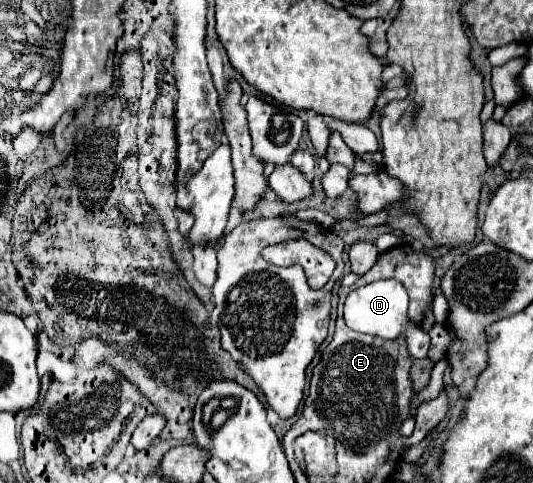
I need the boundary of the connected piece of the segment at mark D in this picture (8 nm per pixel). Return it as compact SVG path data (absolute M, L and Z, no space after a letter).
M380 279L380 281L374 281L370 285L350 291L344 303L344 321L350 329L358 333L378 335L382 339L394 339L398 335L406 335L410 355L414 359L424 359L430 349L430 337L418 325L408 323L406 311L408 311L408 293L404 285L396 279Z

